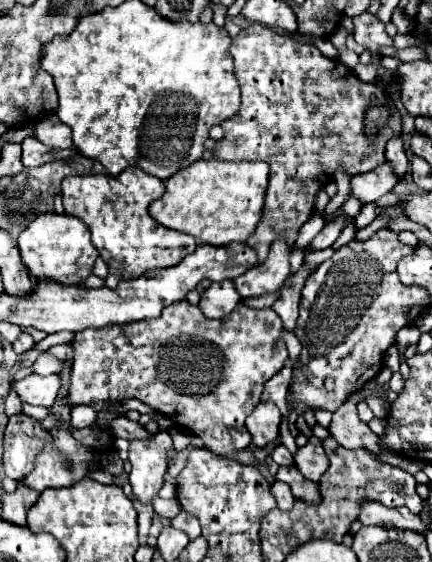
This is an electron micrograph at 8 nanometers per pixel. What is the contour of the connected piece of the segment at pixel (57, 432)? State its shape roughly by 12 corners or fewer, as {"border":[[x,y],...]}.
{"border":[[72,360],[64,368],[60,398],[50,412],[58,424],[24,482],[44,492],[82,480],[94,452],[68,430],[66,402]]}

